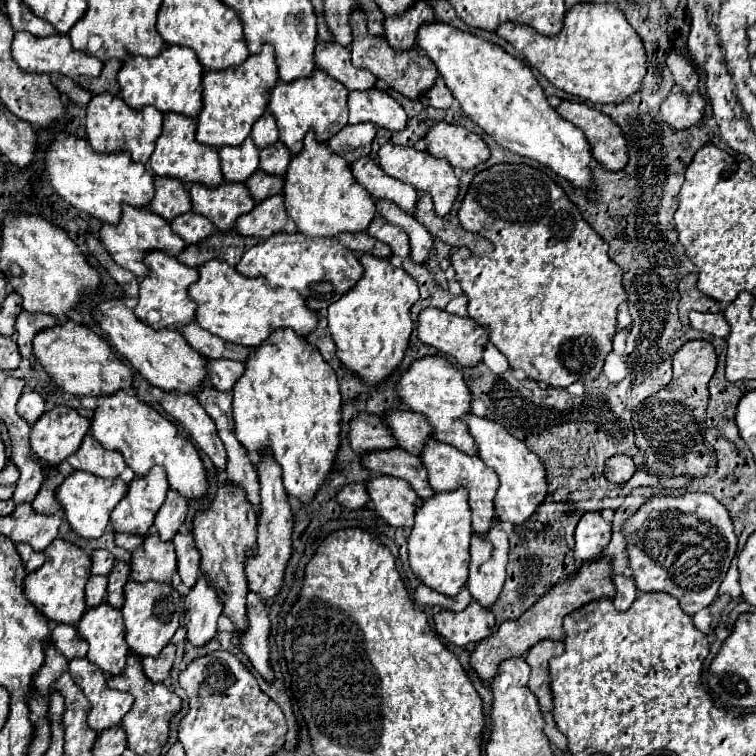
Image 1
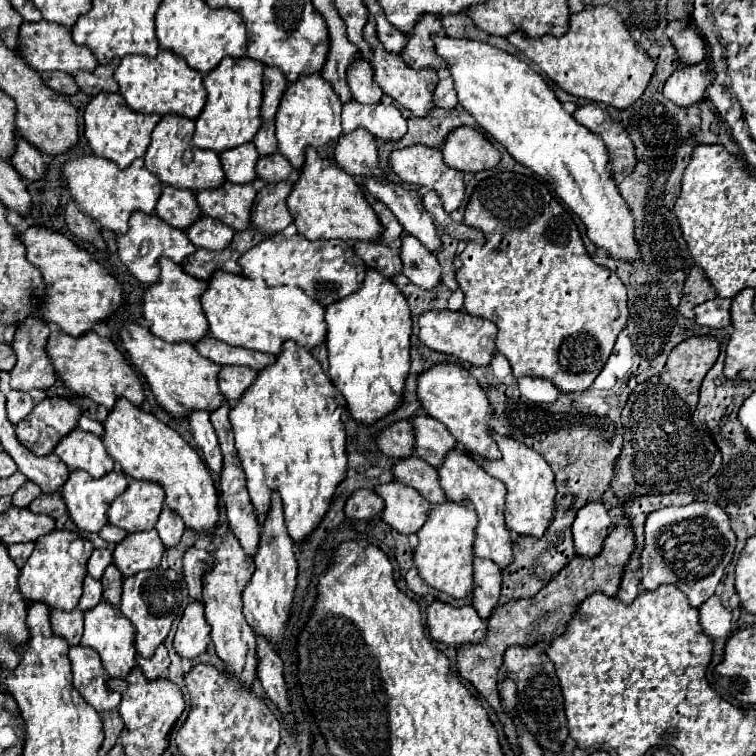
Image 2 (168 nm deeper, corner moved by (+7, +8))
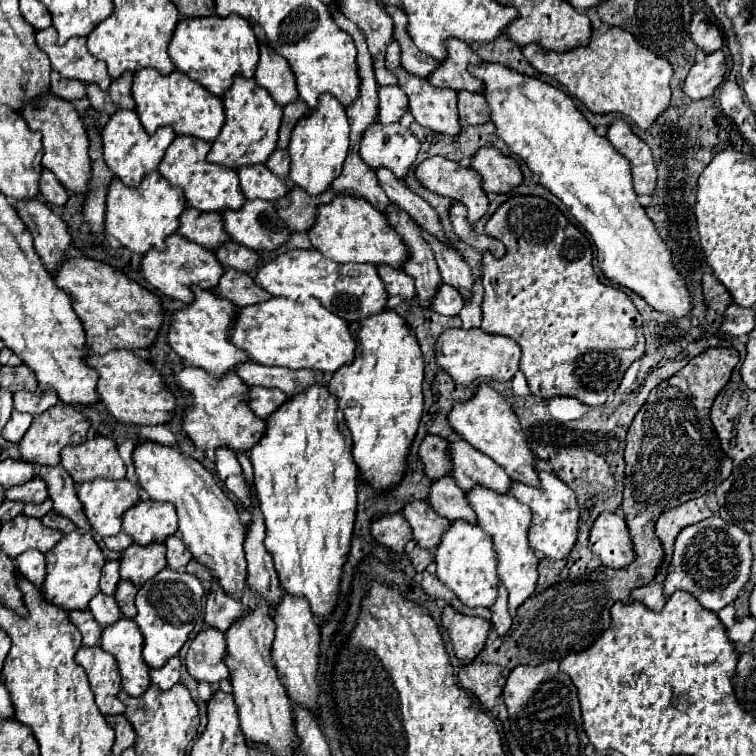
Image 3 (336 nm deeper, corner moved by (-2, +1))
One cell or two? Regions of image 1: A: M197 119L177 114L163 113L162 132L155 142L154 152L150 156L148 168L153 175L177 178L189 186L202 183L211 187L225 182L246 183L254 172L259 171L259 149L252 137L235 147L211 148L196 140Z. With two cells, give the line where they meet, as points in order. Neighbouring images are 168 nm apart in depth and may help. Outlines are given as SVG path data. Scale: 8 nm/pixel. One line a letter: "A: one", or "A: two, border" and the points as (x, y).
A: two, border (218, 149), (220, 170), (224, 180)

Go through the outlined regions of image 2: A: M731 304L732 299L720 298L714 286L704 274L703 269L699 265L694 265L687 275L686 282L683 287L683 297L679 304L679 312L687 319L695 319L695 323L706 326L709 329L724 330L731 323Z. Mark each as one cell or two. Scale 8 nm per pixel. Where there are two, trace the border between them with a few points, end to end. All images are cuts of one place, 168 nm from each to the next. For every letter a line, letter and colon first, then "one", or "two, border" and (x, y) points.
A: two, border (717, 296), (699, 303), (693, 309), (694, 318)

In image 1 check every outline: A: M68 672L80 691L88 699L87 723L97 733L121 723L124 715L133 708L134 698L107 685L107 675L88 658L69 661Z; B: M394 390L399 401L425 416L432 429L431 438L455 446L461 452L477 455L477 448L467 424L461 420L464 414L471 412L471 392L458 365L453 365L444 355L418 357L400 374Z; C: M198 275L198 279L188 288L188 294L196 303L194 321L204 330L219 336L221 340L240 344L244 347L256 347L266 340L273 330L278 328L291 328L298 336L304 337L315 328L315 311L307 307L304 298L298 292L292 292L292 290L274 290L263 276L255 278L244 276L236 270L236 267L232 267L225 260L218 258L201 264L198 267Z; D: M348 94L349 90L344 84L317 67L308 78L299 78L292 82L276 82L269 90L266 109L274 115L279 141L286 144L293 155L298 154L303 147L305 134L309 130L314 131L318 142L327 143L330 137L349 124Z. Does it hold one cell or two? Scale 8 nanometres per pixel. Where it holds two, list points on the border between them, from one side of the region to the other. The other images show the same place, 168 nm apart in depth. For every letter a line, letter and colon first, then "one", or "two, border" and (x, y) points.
A: one
B: one
C: one
D: one

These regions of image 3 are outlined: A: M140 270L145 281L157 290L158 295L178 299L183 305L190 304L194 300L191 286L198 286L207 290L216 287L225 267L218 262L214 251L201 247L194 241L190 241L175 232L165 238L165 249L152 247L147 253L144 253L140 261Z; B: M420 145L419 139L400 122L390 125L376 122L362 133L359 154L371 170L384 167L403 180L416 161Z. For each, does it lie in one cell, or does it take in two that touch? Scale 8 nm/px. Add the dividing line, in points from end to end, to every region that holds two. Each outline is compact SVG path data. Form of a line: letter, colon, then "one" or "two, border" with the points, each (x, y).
A: one
B: one

